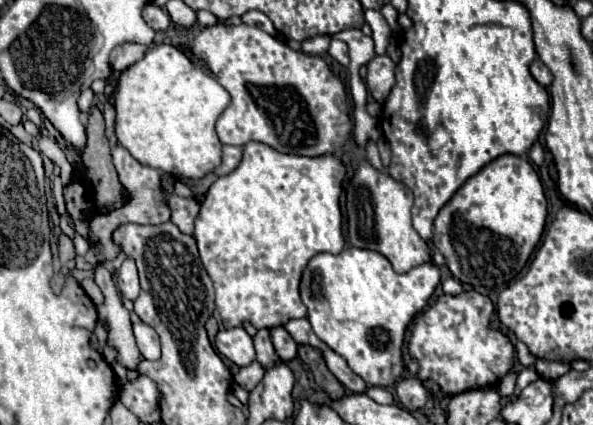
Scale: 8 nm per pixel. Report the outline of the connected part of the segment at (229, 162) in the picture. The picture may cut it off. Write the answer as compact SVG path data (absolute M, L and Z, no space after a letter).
M224 146L222 148L222 162L220 162L220 166L214 168L214 174L224 176L224 174L232 172L238 166L240 158L242 158L242 146Z

